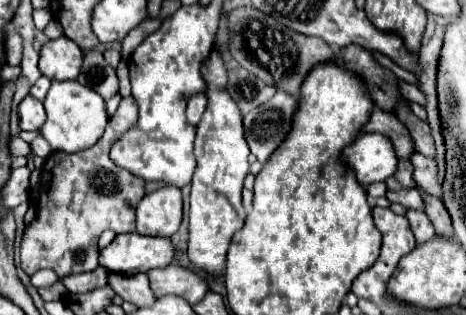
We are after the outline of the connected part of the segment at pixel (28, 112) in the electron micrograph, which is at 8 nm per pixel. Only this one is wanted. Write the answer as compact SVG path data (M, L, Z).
M28 95L18 105L18 117L22 131L38 131L46 119L44 105L38 99L32 99L32 95Z

